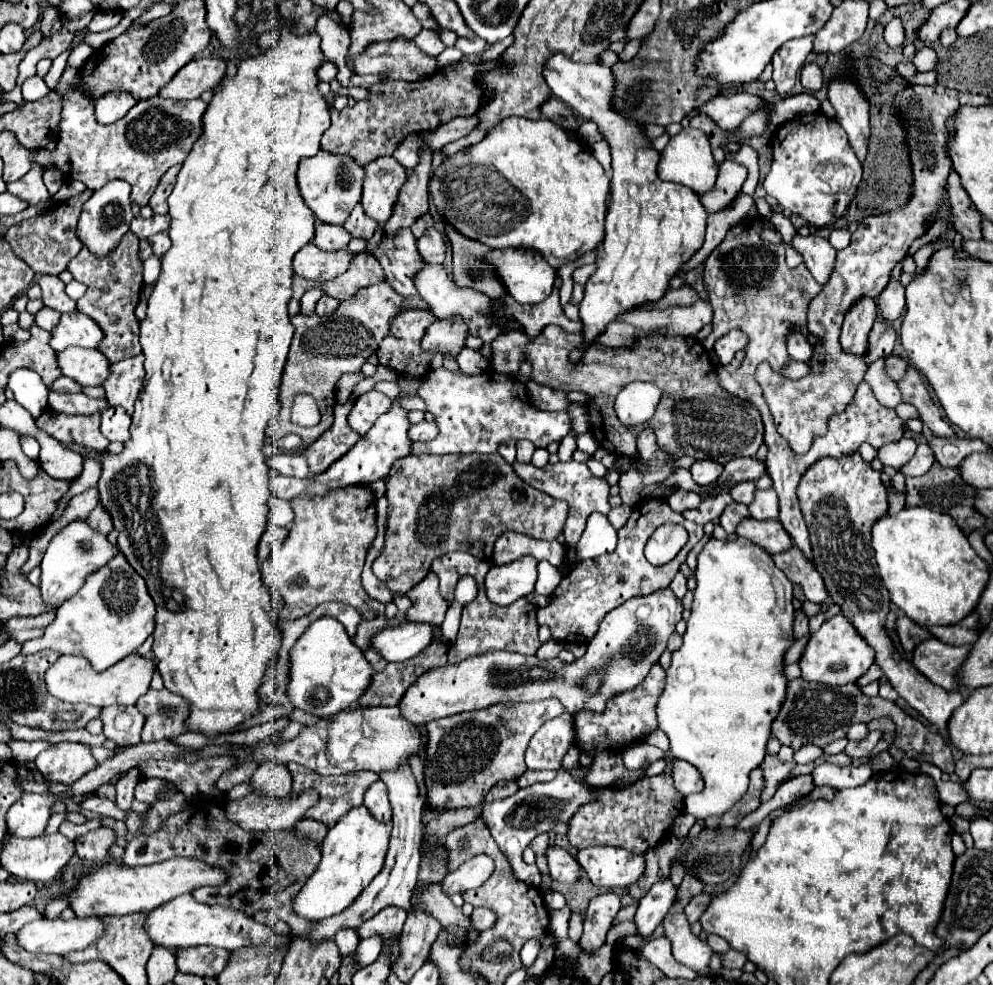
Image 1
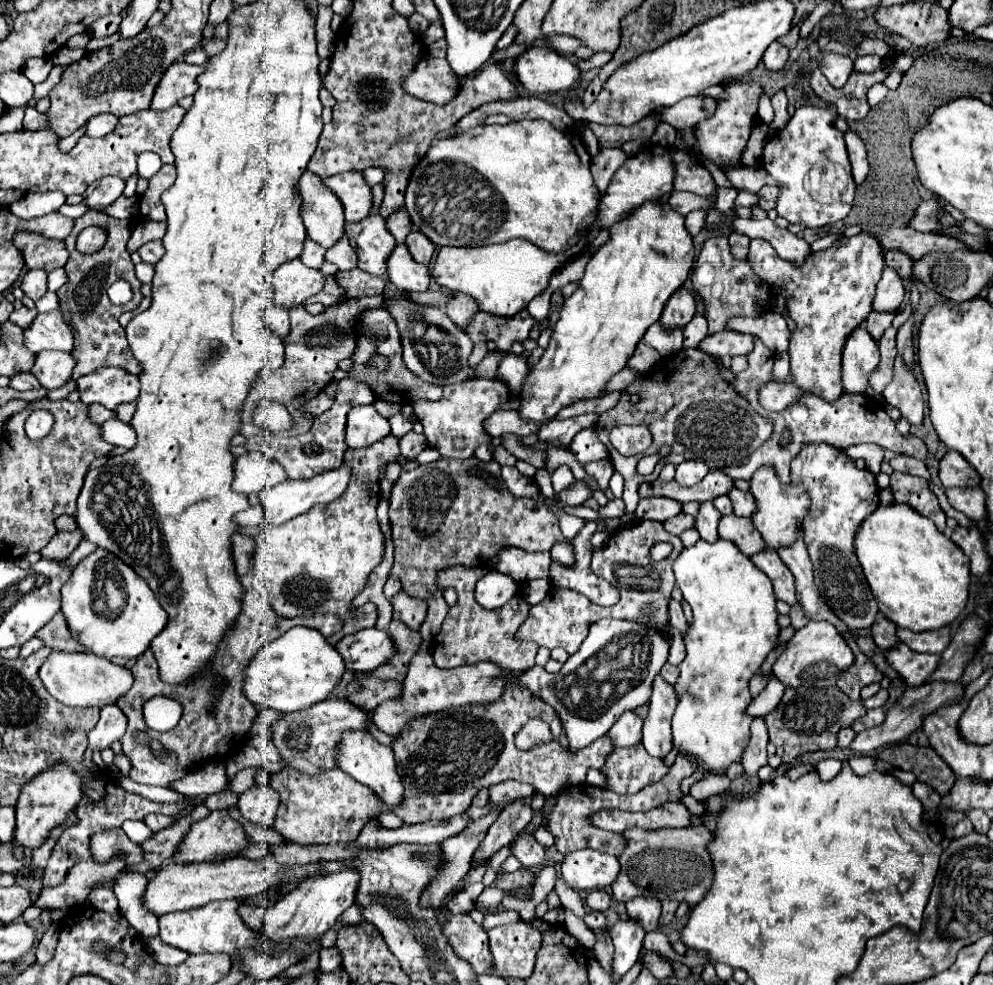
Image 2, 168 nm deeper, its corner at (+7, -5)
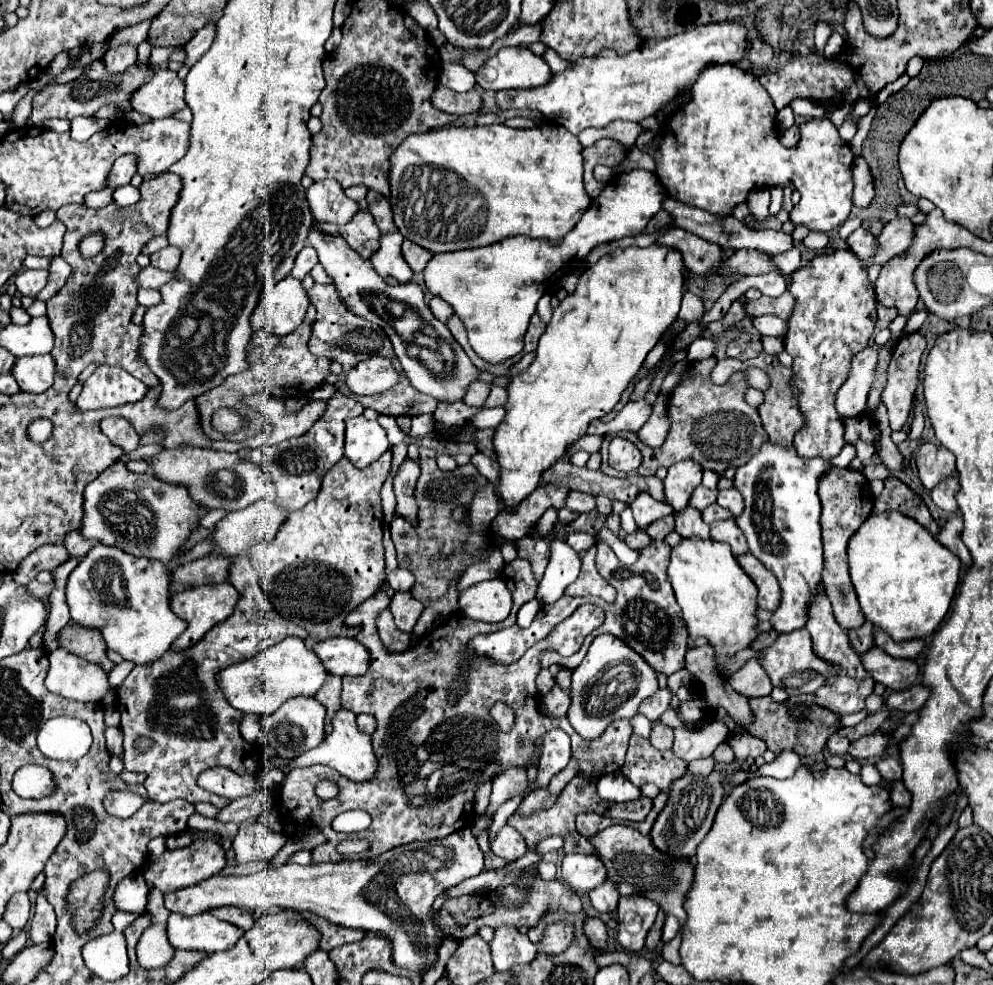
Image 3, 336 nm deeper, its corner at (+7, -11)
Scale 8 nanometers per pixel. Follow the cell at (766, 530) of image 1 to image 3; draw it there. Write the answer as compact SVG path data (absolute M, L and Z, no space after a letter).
M726 519L726 521L714 521L710 525L710 537L714 541L722 541L728 543L732 547L734 555L742 555L748 551L748 545L744 541L744 535L740 535L740 529L736 529L734 519Z

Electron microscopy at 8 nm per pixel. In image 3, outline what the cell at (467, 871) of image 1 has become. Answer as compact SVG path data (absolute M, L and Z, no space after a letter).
M536 789L524 799L524 803L520 805L518 811L532 813L532 811L538 811L538 809L550 809L554 803L556 803L556 795L550 795L546 789Z

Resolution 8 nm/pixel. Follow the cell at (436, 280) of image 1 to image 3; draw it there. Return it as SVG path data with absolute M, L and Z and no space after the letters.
M398 231L382 235L380 247L372 253L370 261L382 277L396 277L400 283L406 283L412 279L414 273L408 267L408 263L404 263L404 257L400 255L402 241L404 237Z

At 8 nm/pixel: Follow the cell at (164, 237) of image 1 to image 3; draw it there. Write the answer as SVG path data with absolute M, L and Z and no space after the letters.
M164 247L164 249L160 249L158 253L154 253L154 255L150 255L150 259L152 259L152 267L158 267L158 269L162 269L162 271L174 271L176 267L178 267L178 263L180 263L180 249L178 247Z

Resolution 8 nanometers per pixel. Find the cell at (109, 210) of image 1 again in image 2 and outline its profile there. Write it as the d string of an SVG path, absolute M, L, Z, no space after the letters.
M104 177L100 181L94 181L84 191L84 203L90 211L104 211L108 209L124 191L124 181L120 177Z

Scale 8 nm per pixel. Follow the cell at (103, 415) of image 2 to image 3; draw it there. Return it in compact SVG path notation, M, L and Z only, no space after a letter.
M110 417L102 421L102 433L118 447L124 449L124 455L132 453L138 449L140 445L140 437L136 433L136 429L132 427L132 423L128 419L122 417Z

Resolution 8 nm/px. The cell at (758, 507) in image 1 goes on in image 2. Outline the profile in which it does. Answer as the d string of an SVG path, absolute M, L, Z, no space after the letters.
M732 489L732 493L728 493L728 497L732 499L734 515L752 517L752 513L756 511L756 499L752 497L752 493L744 493L740 489Z

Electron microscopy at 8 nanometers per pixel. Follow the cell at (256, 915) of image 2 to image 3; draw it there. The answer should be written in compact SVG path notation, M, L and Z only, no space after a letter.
M216 907L216 911L208 911L208 913L212 913L218 919L224 919L224 921L228 921L244 931L248 931L254 925L252 915L244 909L238 909L238 907Z

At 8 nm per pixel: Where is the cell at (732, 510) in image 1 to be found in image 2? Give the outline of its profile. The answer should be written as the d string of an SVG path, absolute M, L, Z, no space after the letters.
M706 501L700 505L700 511L696 515L696 529L700 531L700 537L708 543L718 541L718 521L722 519L722 515L718 513L718 509L714 507L714 503Z

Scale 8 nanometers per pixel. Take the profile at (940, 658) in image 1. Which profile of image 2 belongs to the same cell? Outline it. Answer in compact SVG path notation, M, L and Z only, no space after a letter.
M900 643L888 651L890 665L906 679L908 685L924 685L926 679L938 669L940 657L932 653L916 653L908 645Z

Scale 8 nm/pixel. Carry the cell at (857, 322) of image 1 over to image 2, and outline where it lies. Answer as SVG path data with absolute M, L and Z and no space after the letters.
M860 325L856 327L842 351L842 383L846 393L864 393L868 387L868 377L880 361L878 343Z

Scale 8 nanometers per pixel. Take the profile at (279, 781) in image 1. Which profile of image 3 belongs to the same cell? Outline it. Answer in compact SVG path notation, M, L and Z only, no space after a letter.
M248 819L240 825L238 835L232 841L236 863L248 861L270 861L280 847L286 843L286 837L268 837L268 827Z

